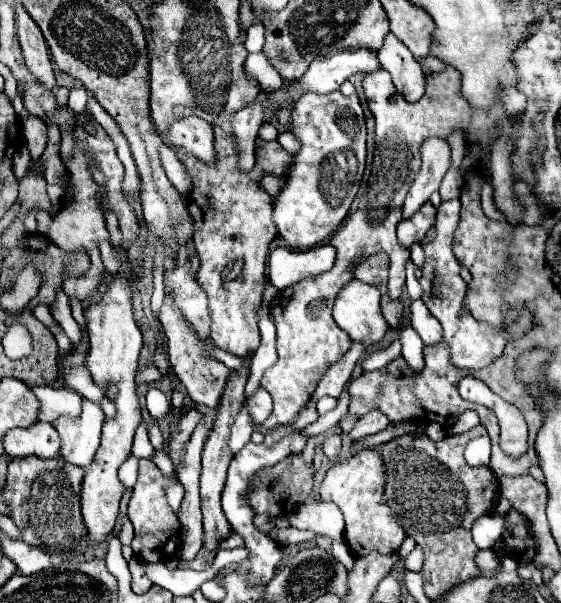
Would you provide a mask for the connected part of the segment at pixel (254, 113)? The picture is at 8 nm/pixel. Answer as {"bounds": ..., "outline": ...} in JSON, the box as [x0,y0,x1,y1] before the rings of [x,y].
{"bounds":[231,98,263,172],"outline":[[[261,98],[231,116],[231,130],[239,148],[239,170],[249,172],[255,166],[255,142],[263,124]]]}

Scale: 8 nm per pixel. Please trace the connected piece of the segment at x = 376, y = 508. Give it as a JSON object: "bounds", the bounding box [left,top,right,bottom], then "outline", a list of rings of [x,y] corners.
{"bounds":[321,450,405,556],"outline":[[[363,450],[335,464],[321,484],[321,498],[325,502],[335,502],[345,516],[345,542],[355,556],[367,556],[369,552],[391,554],[397,552],[405,540],[405,530],[395,524],[395,518],[385,504],[383,488],[385,468],[377,450]]]}

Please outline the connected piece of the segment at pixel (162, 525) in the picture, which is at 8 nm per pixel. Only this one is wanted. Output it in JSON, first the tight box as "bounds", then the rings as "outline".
{"bounds":[129,460,181,563],"outline":[[[139,460],[139,478],[133,488],[133,496],[129,500],[129,520],[135,528],[135,538],[131,542],[133,552],[143,558],[143,561],[155,563],[163,561],[165,544],[173,536],[180,537],[181,525],[177,520],[177,514],[171,512],[167,498],[165,498],[165,488],[167,488],[167,478],[159,472],[159,468],[151,460]]]}

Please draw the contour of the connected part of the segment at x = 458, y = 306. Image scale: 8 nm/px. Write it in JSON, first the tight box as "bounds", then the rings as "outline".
{"bounds":[419,198,533,368],"outline":[[[459,198],[441,202],[441,206],[437,208],[435,238],[431,242],[423,244],[425,262],[423,262],[423,276],[419,282],[423,288],[425,306],[443,324],[443,338],[439,344],[449,348],[451,364],[457,368],[485,368],[503,354],[503,348],[507,346],[509,340],[525,336],[533,328],[533,312],[527,308],[521,310],[517,322],[513,322],[511,326],[505,326],[505,328],[497,328],[497,326],[491,326],[489,322],[475,320],[471,316],[471,312],[467,312],[467,308],[465,308],[467,282],[463,282],[463,278],[459,276],[459,262],[451,250],[453,232],[459,224],[459,214],[461,214]]]}

